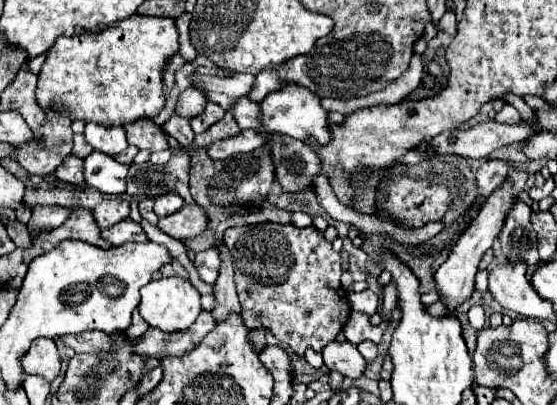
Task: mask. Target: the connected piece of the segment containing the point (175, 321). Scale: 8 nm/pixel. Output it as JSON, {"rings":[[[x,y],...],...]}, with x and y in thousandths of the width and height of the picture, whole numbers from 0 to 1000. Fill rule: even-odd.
{"rings":[[[289,686],[282,696],[268,696],[260,711],[253,711],[253,751],[250,751],[250,775],[253,785],[275,805],[285,810],[296,825],[325,820],[339,810],[354,780],[361,775],[361,726],[329,686]]]}

